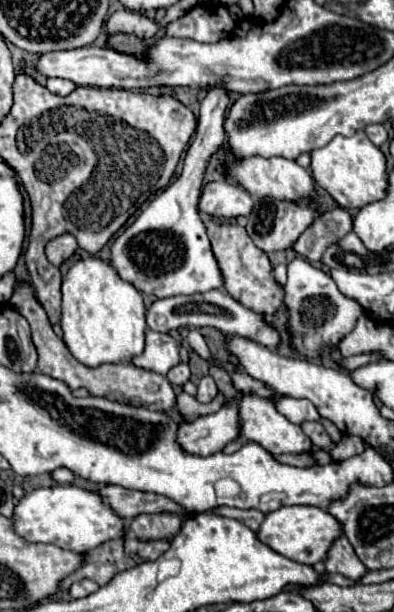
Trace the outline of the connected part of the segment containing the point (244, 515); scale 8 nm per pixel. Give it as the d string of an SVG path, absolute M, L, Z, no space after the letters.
M221 506L221 508L213 508L213 510L209 510L209 512L221 514L221 516L227 516L227 518L235 518L235 520L243 522L247 528L251 528L253 532L257 532L259 526L261 526L263 520L265 520L265 514L259 512L259 510L241 510L241 508Z

